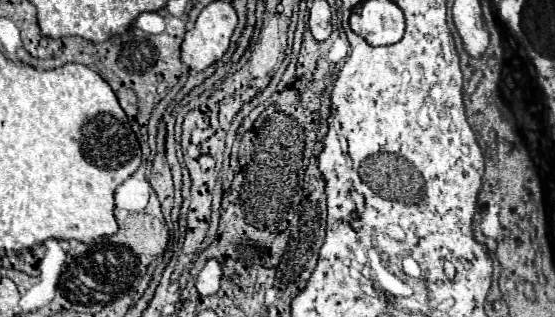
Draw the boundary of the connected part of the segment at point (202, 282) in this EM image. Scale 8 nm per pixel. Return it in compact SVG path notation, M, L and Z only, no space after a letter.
M208 260L206 266L202 268L202 272L196 278L196 290L198 294L204 296L212 296L218 292L220 288L220 278L222 278L222 270L220 270L220 262L218 260Z

